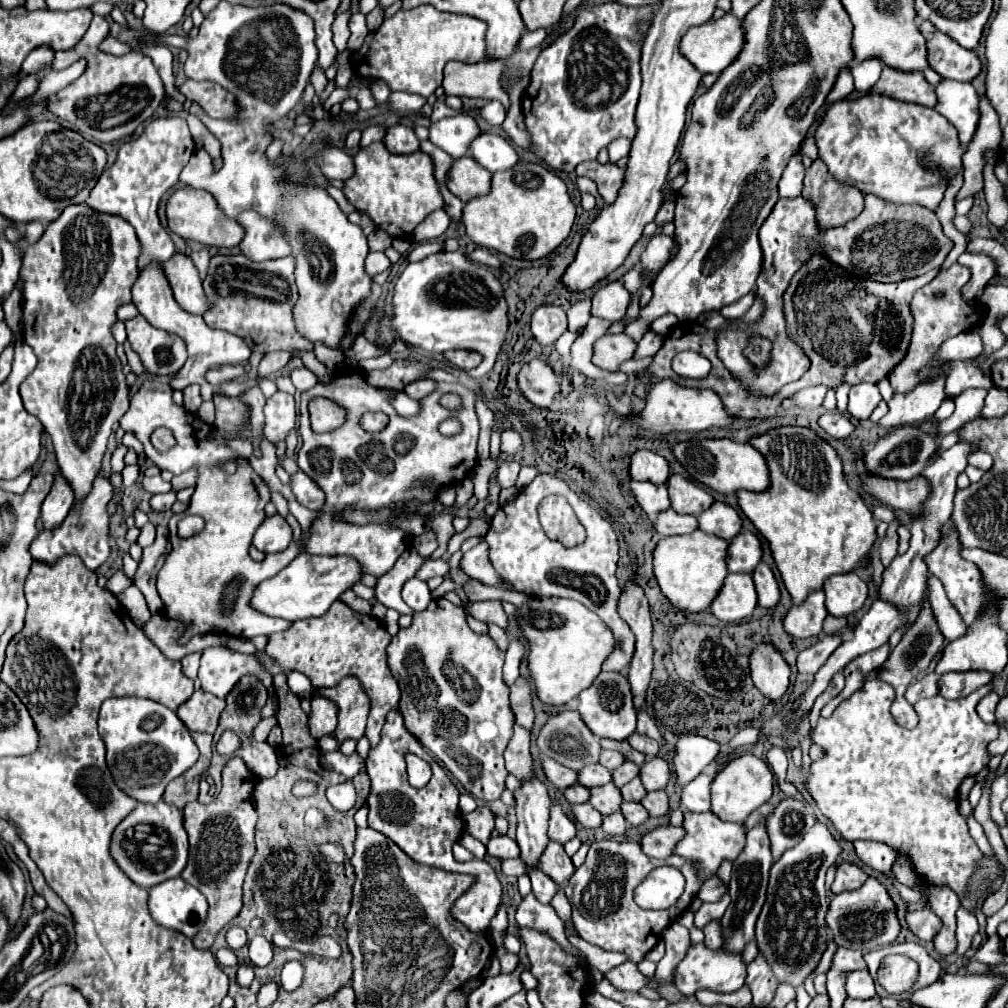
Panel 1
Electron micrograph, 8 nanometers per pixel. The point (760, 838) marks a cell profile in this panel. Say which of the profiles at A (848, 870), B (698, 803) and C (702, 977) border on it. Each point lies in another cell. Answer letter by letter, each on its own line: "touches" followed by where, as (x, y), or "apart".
A: apart
B: apart
C: touches (730, 950)

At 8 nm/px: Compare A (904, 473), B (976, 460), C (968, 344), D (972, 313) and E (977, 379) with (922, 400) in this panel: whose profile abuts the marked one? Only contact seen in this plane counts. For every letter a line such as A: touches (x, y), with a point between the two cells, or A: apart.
A: touches (902, 426)
B: apart
C: apart
D: touches (918, 384)
E: touches (944, 386)

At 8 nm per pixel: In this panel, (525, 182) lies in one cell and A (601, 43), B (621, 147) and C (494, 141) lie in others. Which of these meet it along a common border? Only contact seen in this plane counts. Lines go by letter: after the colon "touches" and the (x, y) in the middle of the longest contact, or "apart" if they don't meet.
A: touches (549, 167)
B: apart
C: touches (506, 169)

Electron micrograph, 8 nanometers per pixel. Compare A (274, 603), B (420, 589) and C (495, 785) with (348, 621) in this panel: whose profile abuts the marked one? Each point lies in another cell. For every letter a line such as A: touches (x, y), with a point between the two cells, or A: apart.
A: touches (317, 615)
B: apart
C: touches (391, 673)

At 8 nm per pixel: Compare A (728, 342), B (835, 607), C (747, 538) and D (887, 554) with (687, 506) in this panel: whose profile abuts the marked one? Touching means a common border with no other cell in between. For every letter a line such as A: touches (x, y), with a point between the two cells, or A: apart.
A: apart
B: apart
C: apart
D: apart

